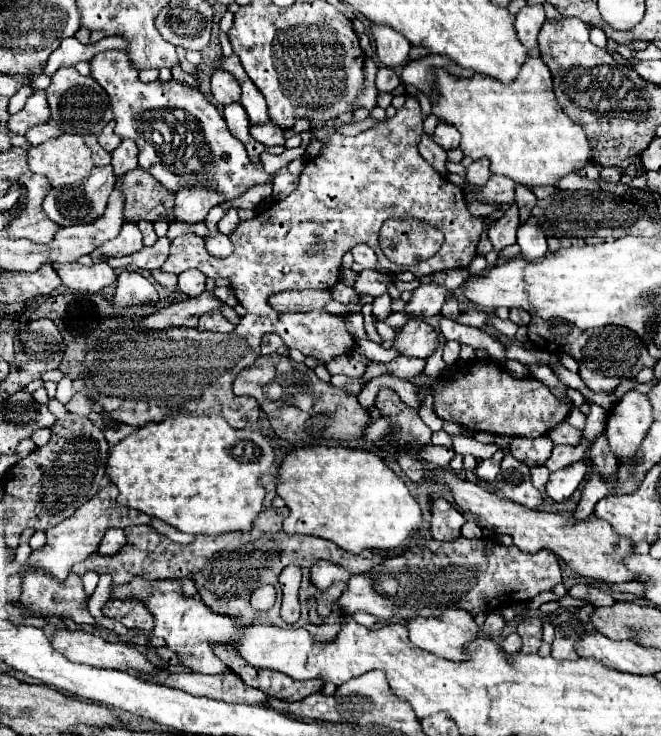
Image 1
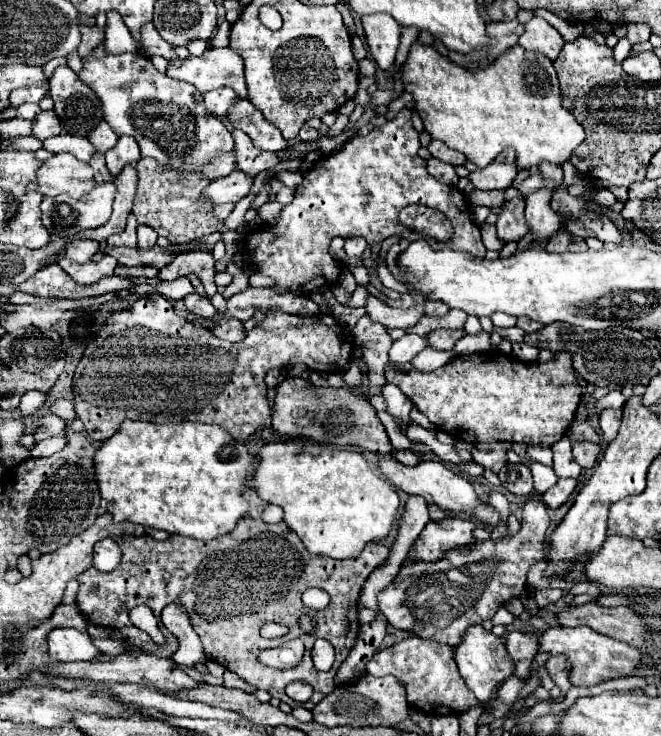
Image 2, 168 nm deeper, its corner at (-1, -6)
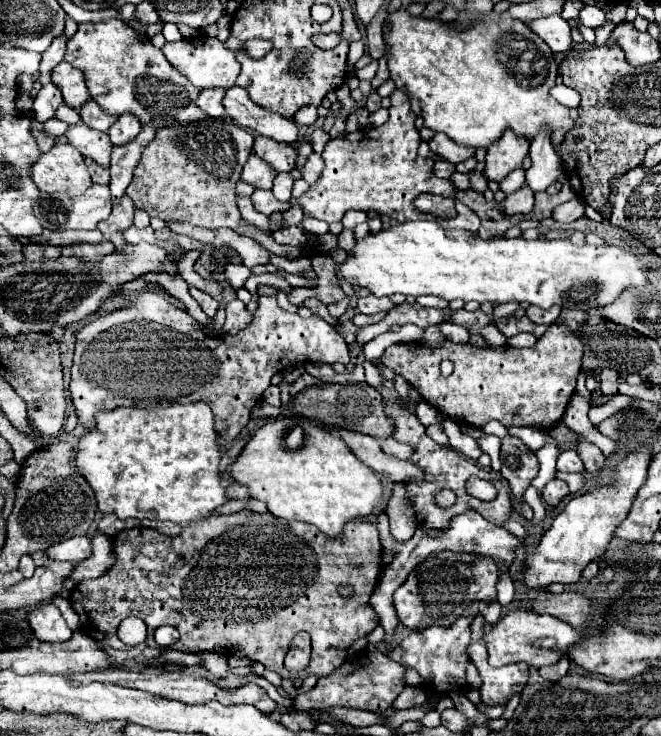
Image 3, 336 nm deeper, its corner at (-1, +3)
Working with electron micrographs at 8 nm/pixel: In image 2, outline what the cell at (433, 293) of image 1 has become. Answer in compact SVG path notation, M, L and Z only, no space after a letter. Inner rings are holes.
M373 295L367 297L367 303L365 303L365 311L367 311L367 317L375 323L381 323L383 327L399 327L399 329L407 329L407 327L413 327L421 315L425 313L423 311L423 305L425 305L425 299L415 295L413 297L415 301L415 307L403 311L403 309L393 309L385 303L381 303L379 299L375 299Z

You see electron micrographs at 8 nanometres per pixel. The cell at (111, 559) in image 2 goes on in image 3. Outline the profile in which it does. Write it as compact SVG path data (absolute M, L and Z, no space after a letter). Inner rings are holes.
M73 536L69 540L59 542L57 546L51 546L47 550L47 556L53 560L67 560L67 562L83 562L93 552L91 538L85 536Z

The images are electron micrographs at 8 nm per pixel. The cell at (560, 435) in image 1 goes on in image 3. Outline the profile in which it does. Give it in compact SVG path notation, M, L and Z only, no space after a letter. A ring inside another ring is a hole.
M581 440L577 444L577 454L581 456L581 460L585 464L585 470L591 472L591 474L595 474L603 466L603 462L605 462L603 452L597 446L593 446L591 442L587 442L587 440Z

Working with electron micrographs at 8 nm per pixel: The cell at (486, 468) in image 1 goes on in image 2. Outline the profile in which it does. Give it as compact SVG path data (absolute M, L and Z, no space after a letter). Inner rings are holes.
M485 443L485 445L473 445L471 455L473 461L479 463L483 469L493 469L495 473L507 463L507 449L509 443Z

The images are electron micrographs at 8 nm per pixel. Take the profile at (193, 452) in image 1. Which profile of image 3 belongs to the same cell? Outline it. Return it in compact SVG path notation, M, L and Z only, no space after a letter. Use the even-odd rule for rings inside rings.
M173 404L169 408L155 410L115 408L111 412L99 412L95 420L95 430L87 432L79 440L77 466L91 482L101 512L111 512L121 520L171 520L185 526L215 514L225 502L229 502L219 474L223 448L217 442L219 434L215 432L213 412L207 404Z

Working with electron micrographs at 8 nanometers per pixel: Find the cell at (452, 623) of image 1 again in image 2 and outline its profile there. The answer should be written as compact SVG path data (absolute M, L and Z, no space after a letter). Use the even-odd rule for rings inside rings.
M481 625L469 627L463 643L455 649L455 661L467 687L475 693L477 701L483 705L489 703L493 699L493 693L497 693L499 687L515 673L515 663L507 653L505 643L499 637L495 637L491 631L485 631Z

